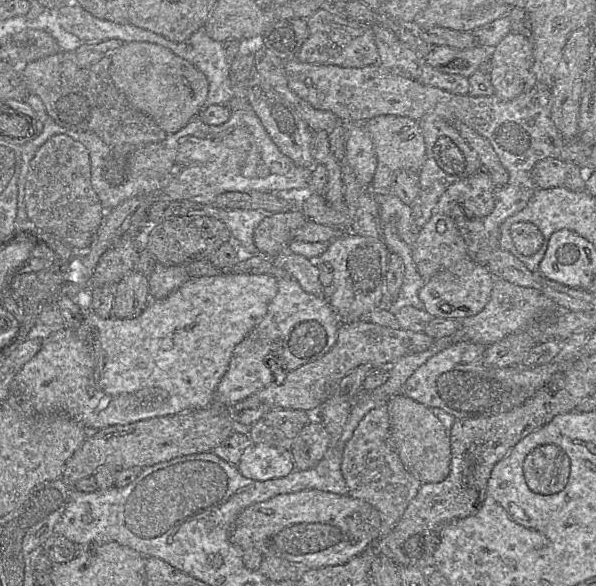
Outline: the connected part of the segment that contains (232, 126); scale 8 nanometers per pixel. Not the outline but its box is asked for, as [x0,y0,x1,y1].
[17,108,314,222]

